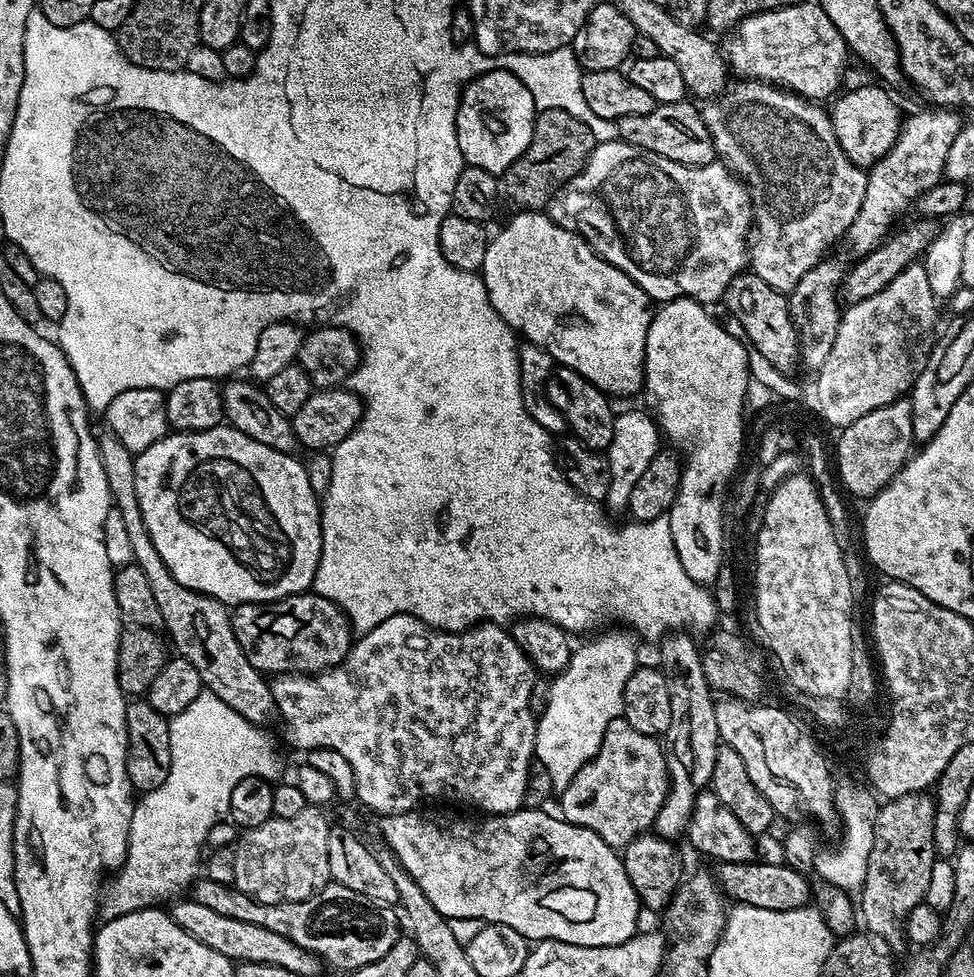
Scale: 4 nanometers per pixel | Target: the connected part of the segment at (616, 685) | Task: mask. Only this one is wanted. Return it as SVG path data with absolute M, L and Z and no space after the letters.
M604 632L585 644L576 644L571 649L569 664L553 679L552 688L547 689L548 701L546 710L536 722L536 750L535 759L542 766L546 766L546 774L550 774L553 789L563 790L570 786L570 782L598 754L602 746L602 738L606 734L606 726L610 722L621 719L624 715L624 691L630 674L638 667L636 660L636 644L628 632Z

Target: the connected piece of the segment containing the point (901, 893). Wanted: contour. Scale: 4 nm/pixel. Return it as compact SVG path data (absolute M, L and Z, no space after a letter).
M927 791L899 796L881 803L874 822L874 846L863 888L858 892L858 916L871 935L885 941L893 953L906 948L904 924L910 910L924 903L930 870L938 859L934 842L936 802Z

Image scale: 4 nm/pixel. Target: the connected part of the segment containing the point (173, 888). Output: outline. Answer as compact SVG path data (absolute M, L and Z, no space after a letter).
M202 690L198 694L198 698L194 698L194 702L190 702L190 706L186 706L186 710L182 710L182 714L171 717L168 725L170 726L170 770L166 774L166 782L162 782L162 786L158 786L154 790L143 793L135 801L132 809L132 817L130 818L130 830L126 834L126 849L127 854L124 859L122 870L115 873L116 881L112 885L107 885L106 891L103 893L102 899L98 904L98 916L101 921L113 920L118 918L122 914L130 914L131 912L137 912L143 908L150 908L159 905L160 900L171 901L173 898L180 898L185 895L191 889L194 881L197 879L198 873L202 868L202 852L200 856L200 847L203 849L208 842L208 831L225 819L226 816L226 802L230 798L230 790L234 790L234 786L238 786L238 782L242 782L242 778L250 778L251 776L257 776L263 780L272 782L277 779L276 775L280 772L280 760L276 757L276 752L272 749L272 744L268 741L268 736L263 727L252 724L242 714L236 713L230 708L222 699L218 698L217 694L214 694L207 690Z

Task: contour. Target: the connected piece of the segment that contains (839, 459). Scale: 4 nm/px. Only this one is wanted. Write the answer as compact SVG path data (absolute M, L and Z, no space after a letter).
M908 398L878 406L878 410L862 414L858 422L850 422L850 426L839 433L840 441L836 444L836 462L834 461L843 491L853 492L856 496L864 496L863 498L871 498L880 493L913 455L913 434L912 401Z

